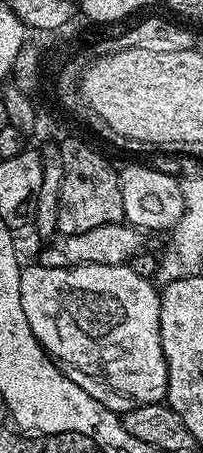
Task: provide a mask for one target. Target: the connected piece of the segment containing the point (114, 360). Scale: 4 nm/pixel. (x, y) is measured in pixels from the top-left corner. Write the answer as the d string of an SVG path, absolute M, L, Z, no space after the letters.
M38 262L20 267L21 306L25 309L25 318L29 318L29 326L48 355L62 362L68 369L76 368L99 376L109 386L136 400L138 405L158 404L167 399L167 363L161 350L161 330L159 329L159 292L139 272L134 272L127 264L109 266L108 264L77 264L74 268L50 268Z

